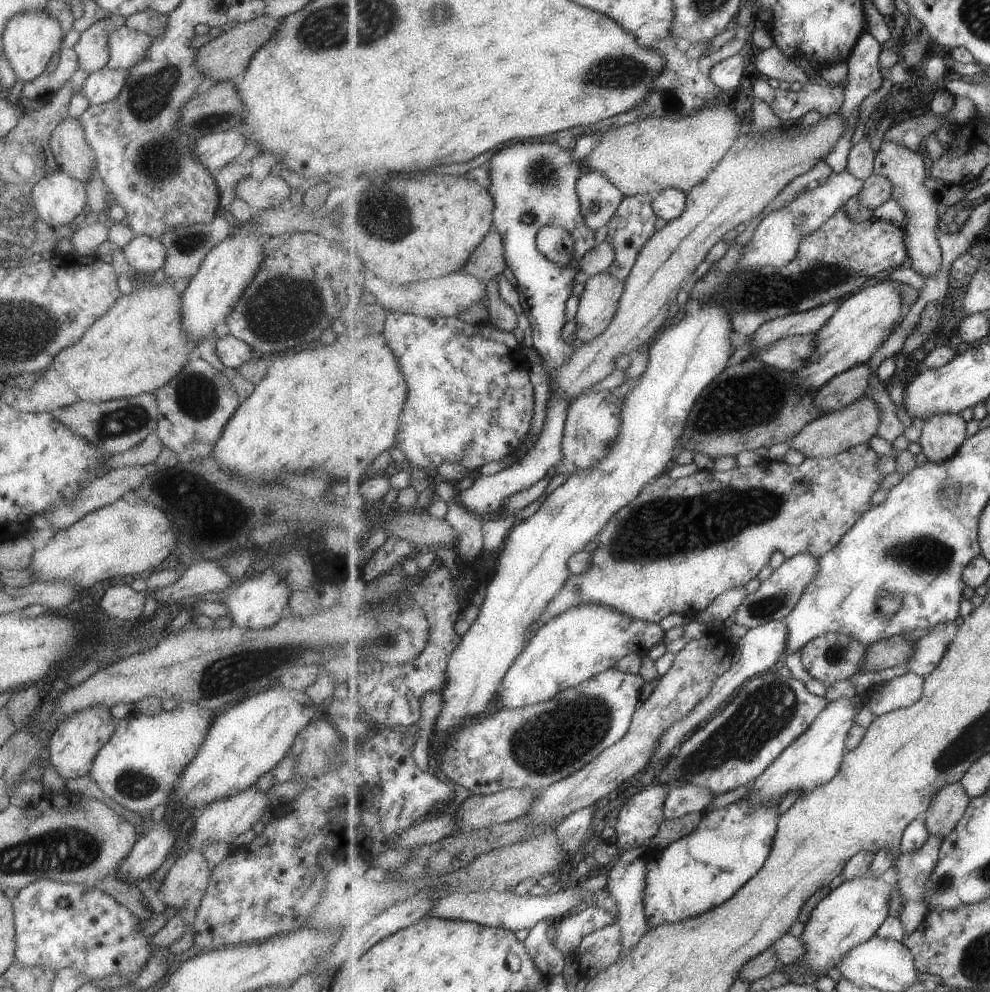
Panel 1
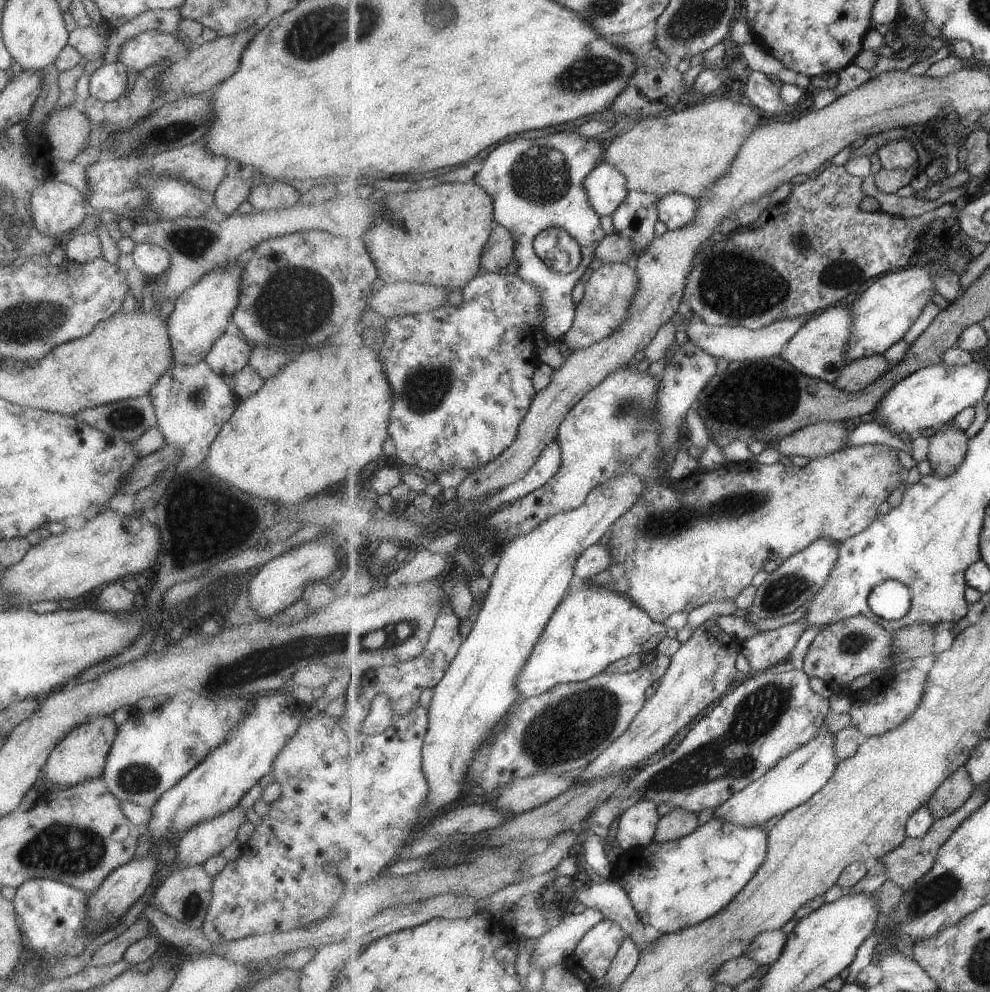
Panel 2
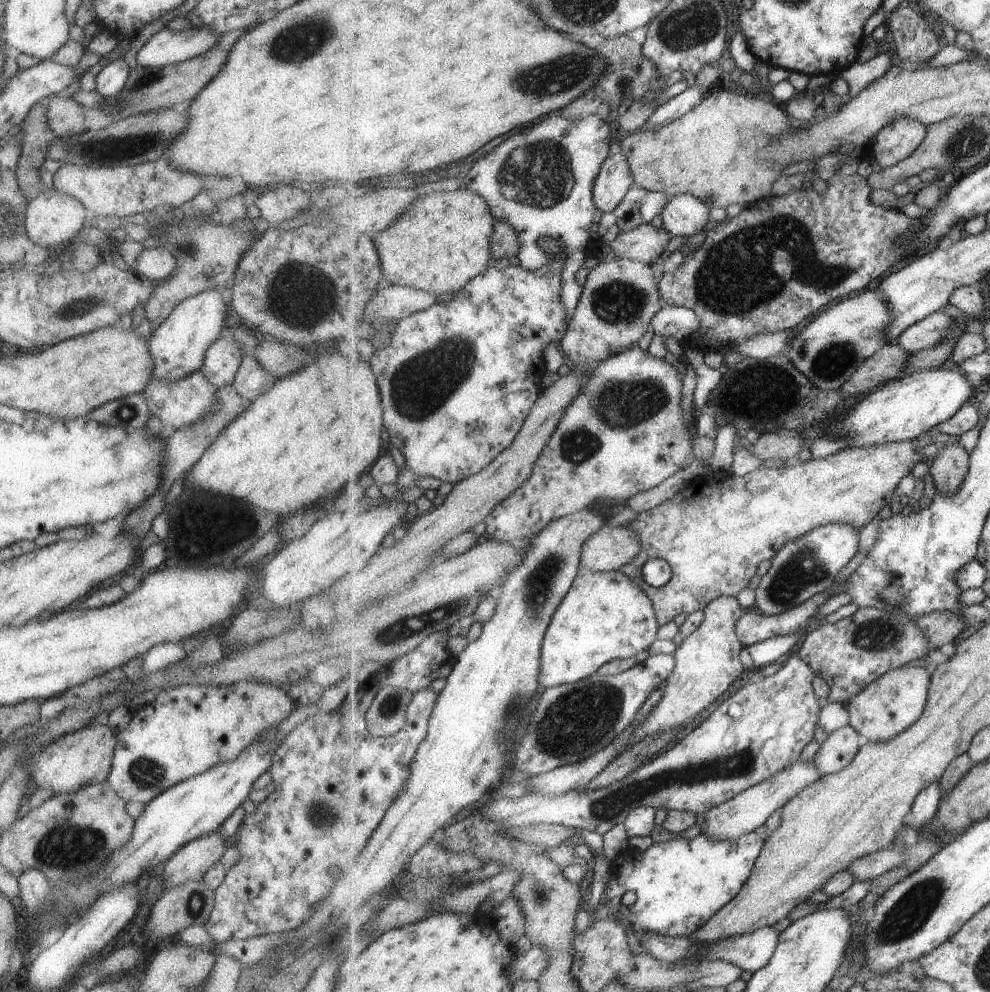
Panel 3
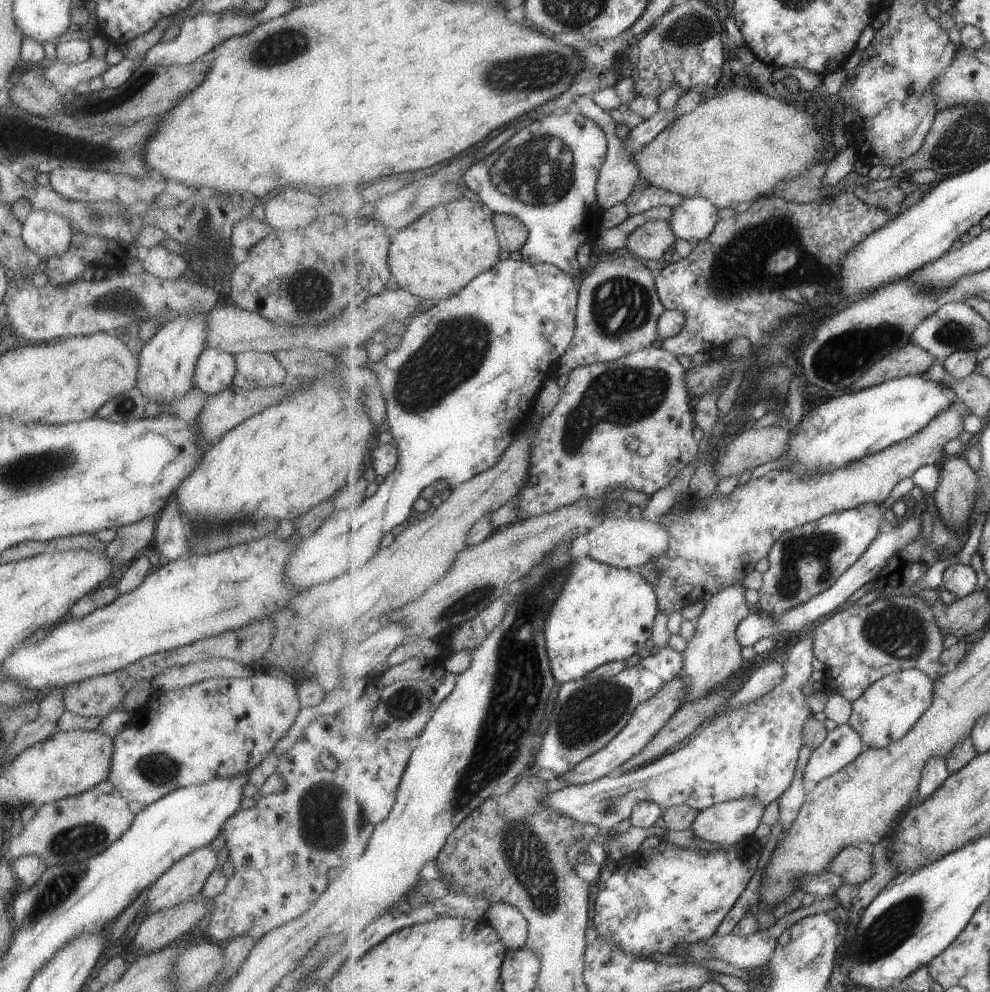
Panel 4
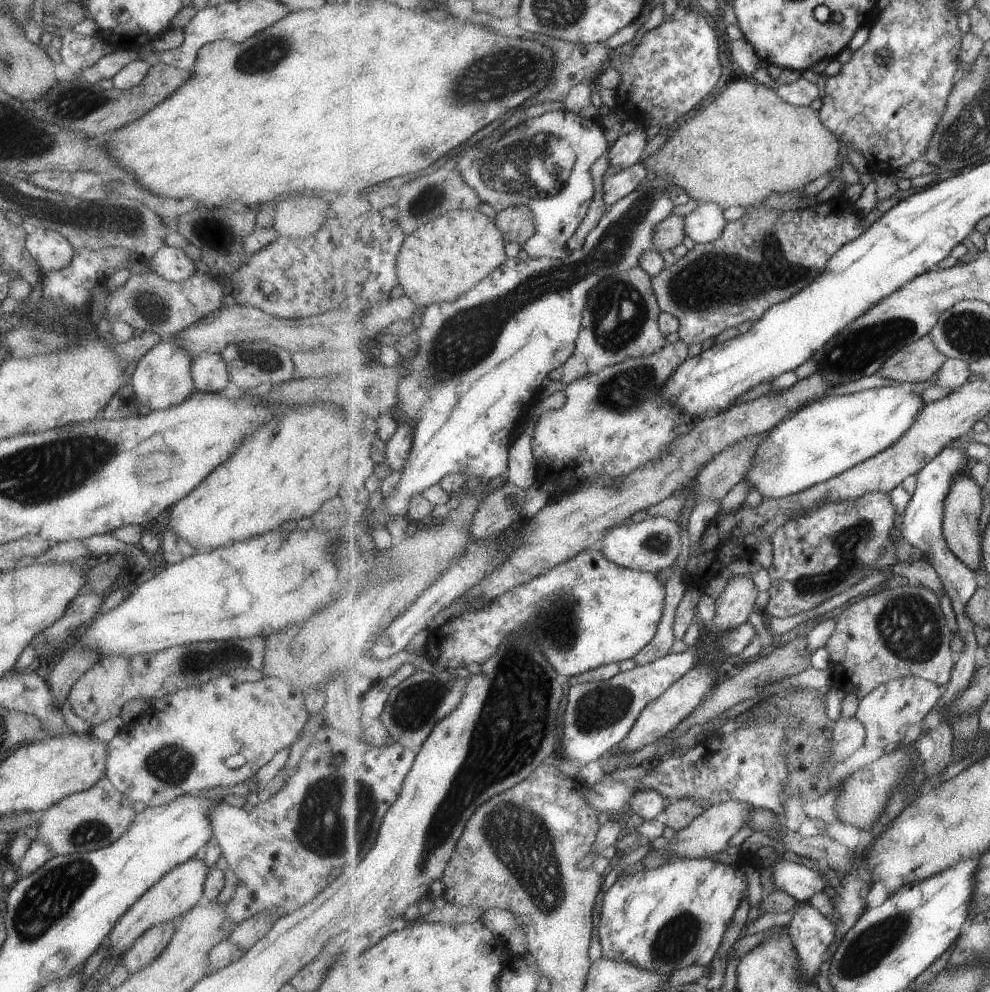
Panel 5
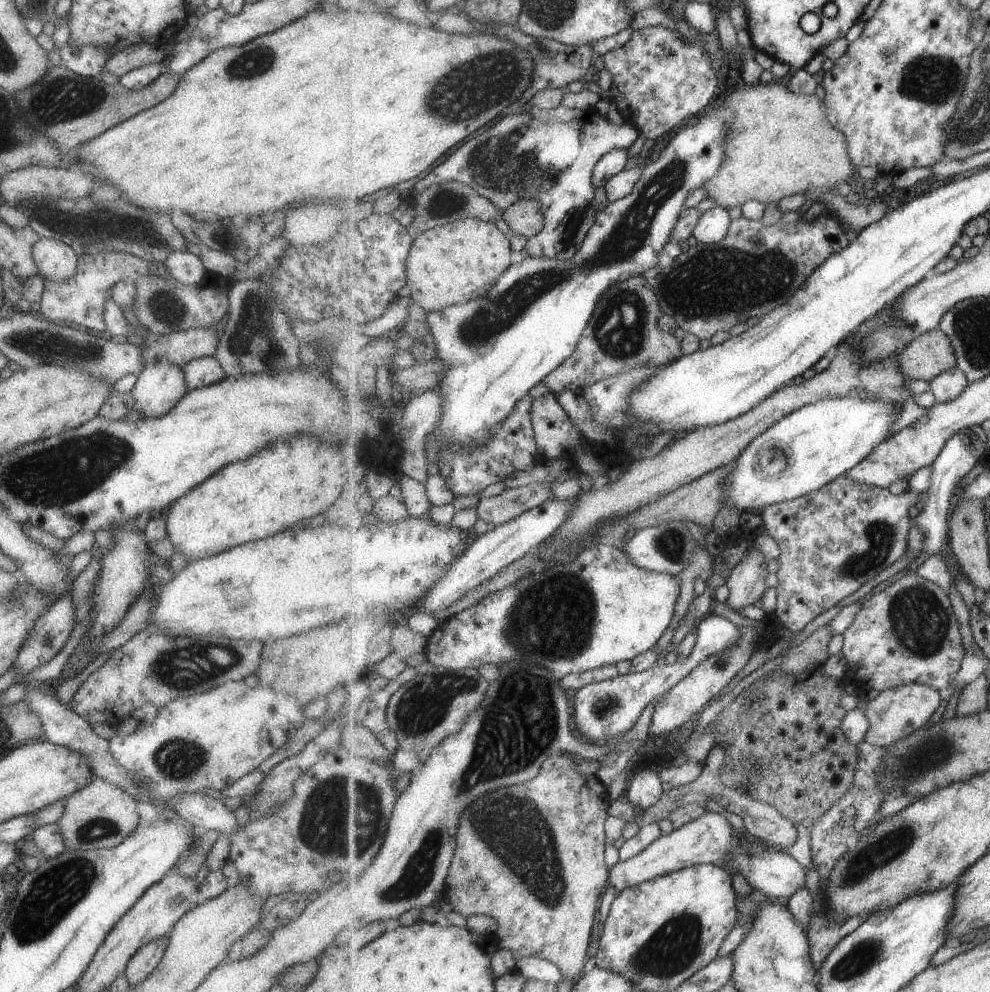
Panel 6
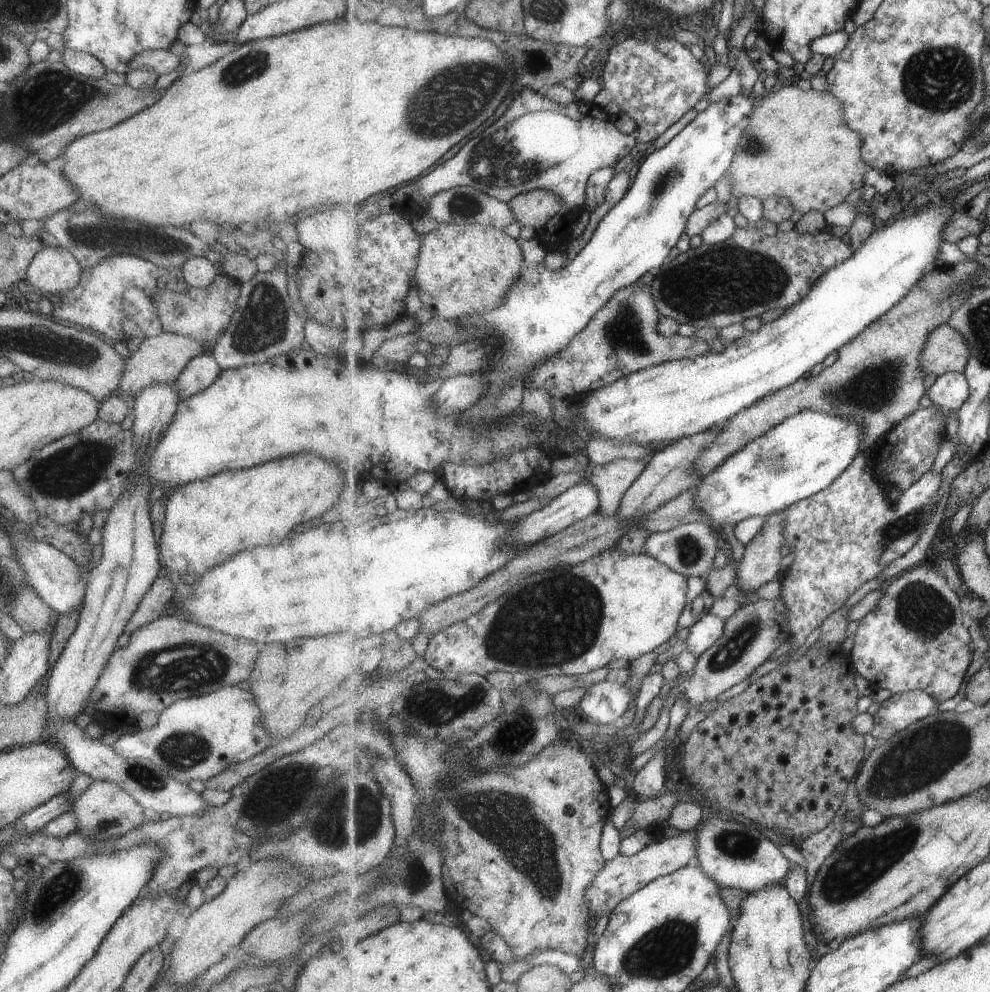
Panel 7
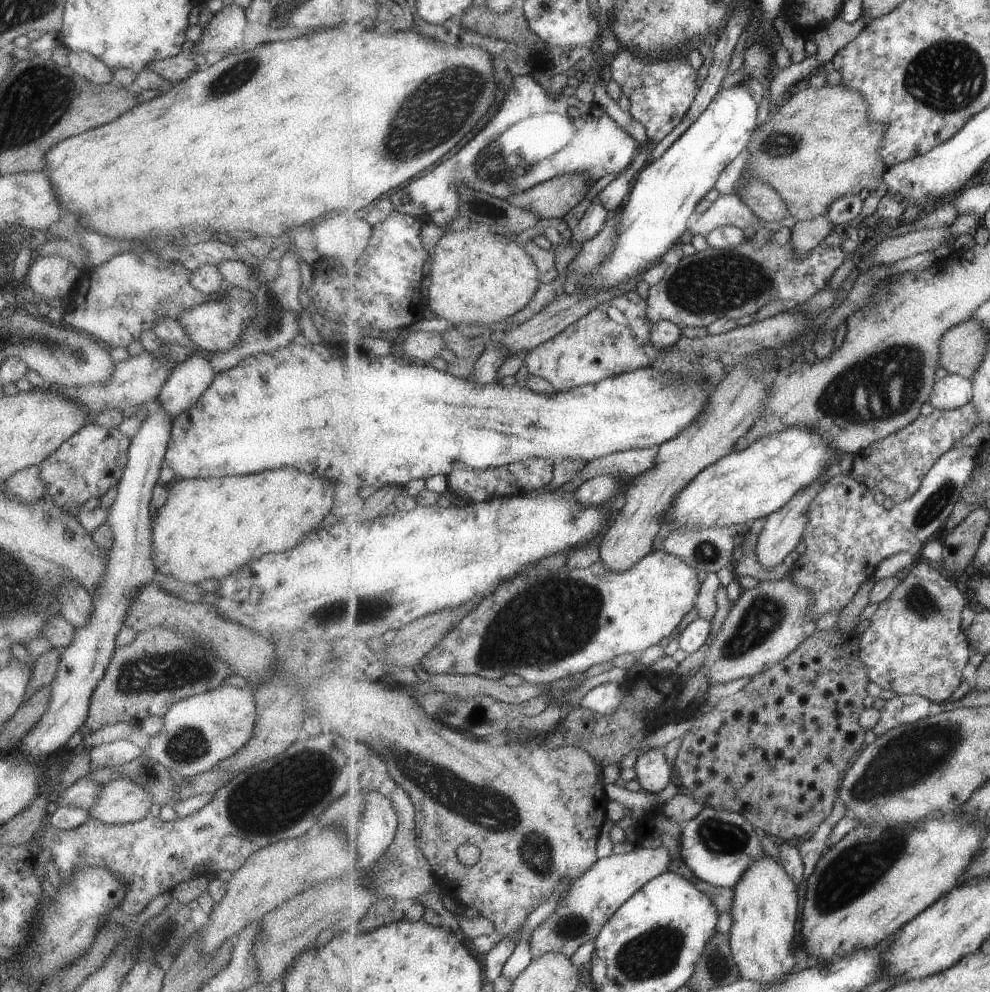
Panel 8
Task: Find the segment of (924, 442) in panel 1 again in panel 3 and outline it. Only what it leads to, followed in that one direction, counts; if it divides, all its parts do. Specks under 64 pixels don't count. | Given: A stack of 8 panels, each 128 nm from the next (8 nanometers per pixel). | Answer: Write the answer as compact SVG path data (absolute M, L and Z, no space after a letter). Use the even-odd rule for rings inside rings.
M958 441L945 445L930 463L936 490L949 494L949 492L957 492L961 484L967 480L970 454Z

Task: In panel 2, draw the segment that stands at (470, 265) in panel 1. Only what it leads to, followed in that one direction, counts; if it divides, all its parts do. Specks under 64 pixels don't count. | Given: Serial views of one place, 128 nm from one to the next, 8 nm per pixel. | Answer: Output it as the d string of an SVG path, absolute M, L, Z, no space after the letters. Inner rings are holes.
M497 224L481 258L482 272L499 272L515 258L515 236L509 228Z

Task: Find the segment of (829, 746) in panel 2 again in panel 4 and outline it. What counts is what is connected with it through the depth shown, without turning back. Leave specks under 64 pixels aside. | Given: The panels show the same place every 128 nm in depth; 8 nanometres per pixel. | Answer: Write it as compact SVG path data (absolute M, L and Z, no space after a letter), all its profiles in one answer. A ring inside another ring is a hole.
M753 796L711 805L700 811L691 831L699 840L732 845L753 837L763 822L763 802Z

